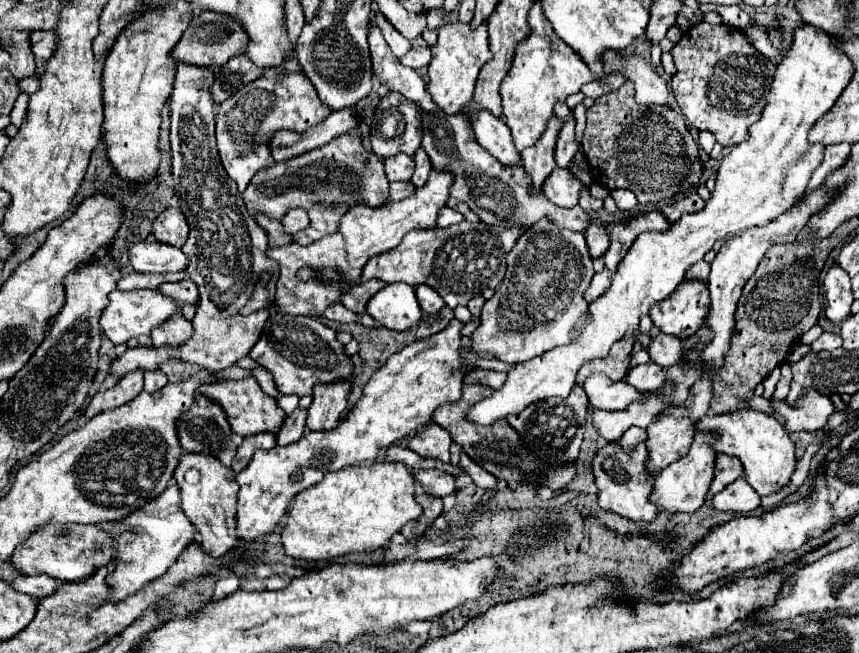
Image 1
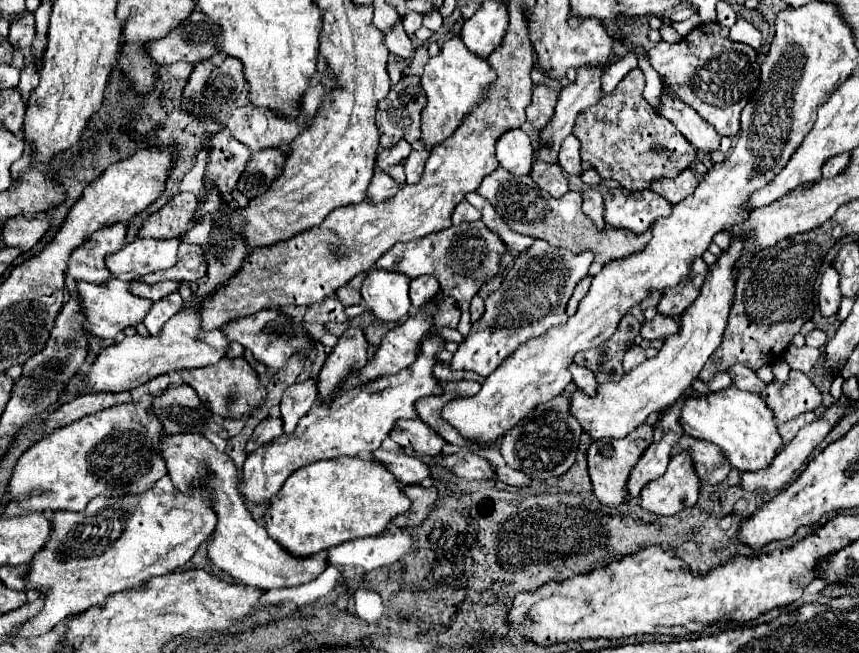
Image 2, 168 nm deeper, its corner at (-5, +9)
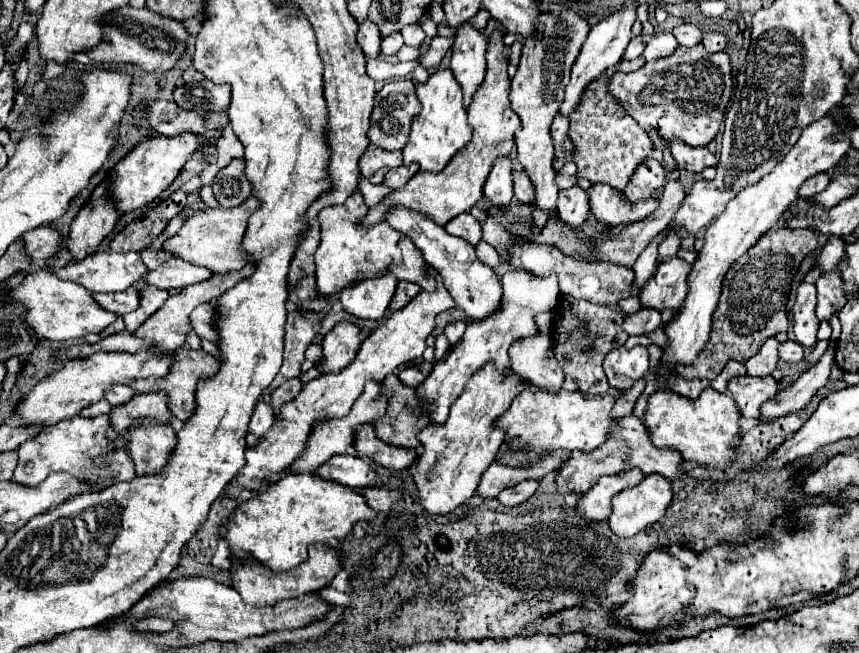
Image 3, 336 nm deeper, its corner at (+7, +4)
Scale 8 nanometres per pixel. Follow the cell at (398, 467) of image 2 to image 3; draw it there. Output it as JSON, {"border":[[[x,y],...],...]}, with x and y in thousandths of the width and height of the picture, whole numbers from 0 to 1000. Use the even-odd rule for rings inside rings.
{"border":[[[392,695],[383,701],[378,711],[364,720],[367,729],[376,735],[388,735],[404,747],[425,747],[425,744],[441,744],[444,732],[432,720],[432,714],[416,698]]]}

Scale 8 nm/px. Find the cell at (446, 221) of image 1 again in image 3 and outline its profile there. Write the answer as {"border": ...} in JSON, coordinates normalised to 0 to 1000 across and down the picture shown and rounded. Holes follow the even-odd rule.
{"border":[[[546,325],[530,331],[525,340],[518,343],[518,352],[525,361],[548,371],[548,377],[555,377],[560,371],[560,343]]]}

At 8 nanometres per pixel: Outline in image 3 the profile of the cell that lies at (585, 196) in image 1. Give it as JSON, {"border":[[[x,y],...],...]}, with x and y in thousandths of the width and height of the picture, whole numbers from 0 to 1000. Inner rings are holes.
{"border":[[[648,172],[646,184],[644,184],[644,193],[641,193],[641,208],[644,208],[644,214],[646,214],[646,236],[648,236],[648,239],[655,239],[653,217],[658,217],[658,214],[662,211],[660,202],[662,202],[662,184],[660,184],[655,175]]]}

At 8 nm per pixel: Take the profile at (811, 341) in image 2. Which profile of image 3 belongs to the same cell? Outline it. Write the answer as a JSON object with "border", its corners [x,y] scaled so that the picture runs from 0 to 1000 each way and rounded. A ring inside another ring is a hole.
{"border":[[[916,521],[907,530],[907,548],[912,554],[930,554],[930,551],[935,551],[935,533],[928,524]]]}

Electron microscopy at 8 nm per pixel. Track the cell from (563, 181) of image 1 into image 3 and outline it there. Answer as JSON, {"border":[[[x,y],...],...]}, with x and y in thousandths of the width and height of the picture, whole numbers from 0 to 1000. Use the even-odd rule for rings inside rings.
{"border":[[[600,260],[597,266],[597,297],[602,309],[618,309],[618,303],[623,300],[623,294],[618,291],[618,276],[614,273],[614,266],[609,266],[609,260]]]}

